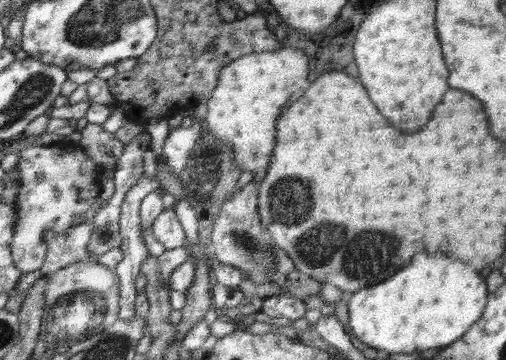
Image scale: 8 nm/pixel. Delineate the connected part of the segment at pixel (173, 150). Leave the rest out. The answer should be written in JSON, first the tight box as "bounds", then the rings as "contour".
{"bounds":[162,120,200,178],"contour":[[[195,120],[190,128],[180,126],[171,130],[164,142],[162,154],[166,157],[166,166],[169,172],[174,173],[178,178],[184,166],[190,162],[191,150],[195,148],[200,132],[200,124]]]}

